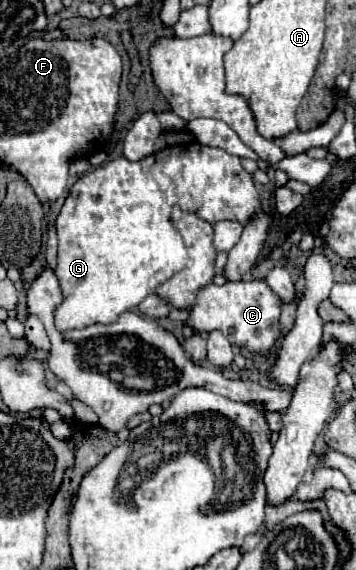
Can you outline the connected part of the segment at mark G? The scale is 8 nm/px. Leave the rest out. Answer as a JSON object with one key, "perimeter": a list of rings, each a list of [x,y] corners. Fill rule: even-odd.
{"perimeter":[[[188,143],[188,145],[176,145],[176,147],[166,147],[158,153],[152,153],[140,161],[128,161],[126,157],[118,157],[118,159],[112,159],[104,165],[98,165],[94,167],[94,171],[90,173],[84,173],[72,187],[70,187],[70,193],[62,205],[62,211],[60,215],[56,217],[56,233],[58,233],[58,267],[56,267],[56,277],[60,281],[60,287],[62,287],[62,293],[64,293],[64,303],[56,309],[54,313],[54,319],[56,319],[56,329],[64,331],[64,329],[82,329],[82,327],[88,327],[88,325],[94,325],[94,323],[114,323],[120,313],[124,311],[130,311],[130,309],[136,309],[160,283],[168,281],[174,273],[178,273],[184,263],[186,263],[186,247],[184,247],[184,241],[182,237],[178,235],[178,231],[174,229],[172,225],[172,205],[180,205],[182,211],[190,211],[190,213],[198,213],[204,221],[208,223],[216,223],[220,219],[238,219],[244,215],[244,223],[248,223],[248,219],[260,209],[260,199],[258,199],[258,189],[252,181],[252,175],[248,171],[242,169],[240,165],[240,157],[236,155],[230,155],[226,153],[224,149],[218,149],[218,147],[206,147],[206,145],[200,145],[200,143]],[[232,189],[234,189],[234,207],[232,203],[220,203],[220,199],[230,199],[232,197]]]}

